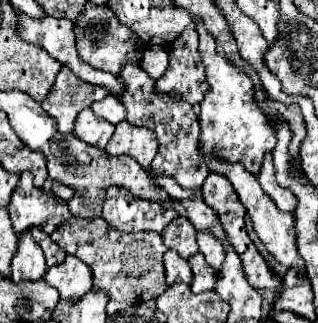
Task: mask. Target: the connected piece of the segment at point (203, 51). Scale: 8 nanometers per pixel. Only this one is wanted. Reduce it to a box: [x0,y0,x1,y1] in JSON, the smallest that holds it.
[194,18,276,174]

